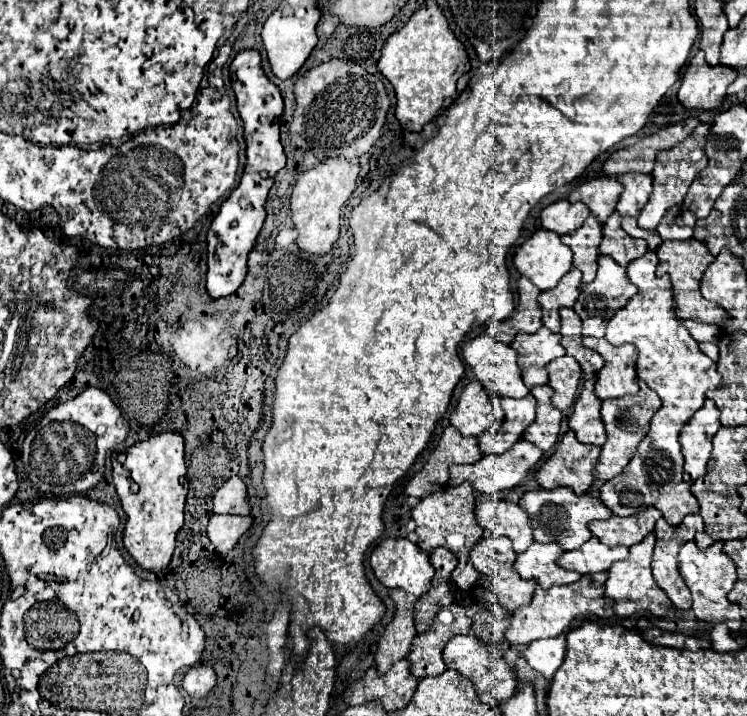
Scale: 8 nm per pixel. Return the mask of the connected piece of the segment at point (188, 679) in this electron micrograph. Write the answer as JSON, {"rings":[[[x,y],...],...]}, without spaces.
{"rings":[[[192,666],[182,680],[182,688],[194,698],[204,698],[214,686],[216,672],[210,666]]]}

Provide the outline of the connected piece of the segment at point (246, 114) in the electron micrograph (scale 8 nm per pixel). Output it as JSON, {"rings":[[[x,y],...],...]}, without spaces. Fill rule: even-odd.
{"rings":[[[254,48],[238,52],[230,64],[230,80],[232,80],[232,90],[236,94],[238,112],[243,122],[247,162],[240,186],[222,204],[208,232],[206,288],[212,298],[234,294],[236,288],[244,282],[244,276],[248,270],[246,256],[254,248],[256,236],[262,230],[262,224],[266,218],[264,202],[266,202],[268,190],[272,188],[272,182],[274,182],[272,178],[286,164],[286,156],[278,138],[284,104],[282,104],[280,90],[266,78],[260,66],[260,52]]]}

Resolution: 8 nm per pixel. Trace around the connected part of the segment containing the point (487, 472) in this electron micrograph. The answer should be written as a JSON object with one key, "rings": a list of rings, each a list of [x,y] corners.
{"rings":[[[518,440],[518,444],[514,444],[508,452],[504,454],[492,454],[492,456],[482,456],[476,464],[452,464],[450,466],[450,486],[460,486],[462,482],[470,482],[472,488],[476,492],[482,494],[498,494],[502,490],[514,488],[516,484],[522,482],[522,478],[530,472],[530,468],[542,458],[542,452],[538,448],[534,448],[534,444],[526,442],[526,440]]]}

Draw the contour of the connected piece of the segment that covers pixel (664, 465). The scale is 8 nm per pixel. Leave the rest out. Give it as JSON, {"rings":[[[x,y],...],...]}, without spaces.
{"rings":[[[646,252],[646,256],[634,260],[628,264],[628,278],[632,284],[636,284],[638,288],[638,294],[632,296],[632,300],[616,312],[616,316],[608,322],[608,328],[606,328],[606,340],[612,342],[612,344],[634,344],[636,350],[638,350],[638,358],[636,358],[636,372],[638,372],[638,378],[642,378],[662,400],[662,408],[654,414],[652,422],[650,422],[650,432],[646,436],[646,440],[640,442],[634,458],[630,460],[630,464],[622,470],[620,476],[616,476],[614,480],[610,482],[604,482],[602,488],[600,488],[600,498],[602,502],[616,514],[616,516],[632,516],[632,514],[638,514],[640,510],[646,510],[648,506],[654,506],[662,512],[664,520],[670,524],[670,526],[680,526],[684,516],[688,514],[698,514],[700,506],[698,506],[698,500],[692,496],[690,492],[690,482],[684,482],[682,478],[682,464],[684,464],[684,458],[682,458],[682,452],[680,452],[680,442],[678,442],[678,434],[680,434],[680,428],[692,418],[692,414],[702,408],[704,400],[706,400],[706,390],[714,390],[720,386],[720,374],[716,370],[716,362],[710,360],[706,354],[700,352],[698,348],[698,342],[688,334],[688,330],[684,328],[682,320],[678,320],[674,316],[674,298],[672,298],[672,284],[670,284],[670,278],[668,276],[662,276],[658,278],[654,274],[656,270],[656,264],[658,264],[658,258],[656,258],[656,252]]]}

